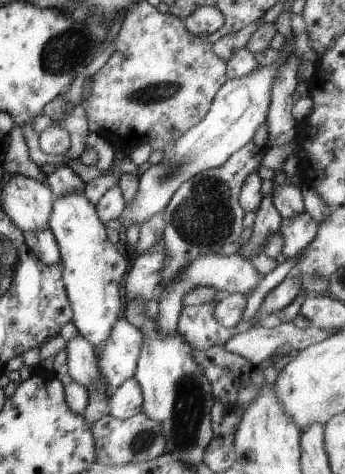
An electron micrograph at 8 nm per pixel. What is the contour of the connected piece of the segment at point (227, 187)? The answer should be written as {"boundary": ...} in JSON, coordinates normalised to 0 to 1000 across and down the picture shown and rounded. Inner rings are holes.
{"boundary":[[[757,264],[725,293],[690,319],[658,331],[658,338],[635,352],[594,357],[571,367],[562,376],[542,378],[525,392],[496,411],[496,420],[484,435],[470,443],[472,460],[472,494],[467,513],[472,513],[472,563],[467,563],[467,589],[452,603],[449,629],[455,618],[467,618],[472,605],[484,605],[496,593],[513,589],[513,580],[565,546],[583,538],[606,538],[606,534],[629,536],[643,519],[684,511],[704,485],[701,460],[707,456],[704,441],[690,432],[690,411],[704,382],[719,369],[745,363],[757,350],[762,323],[780,314],[774,306],[774,268]]]}

